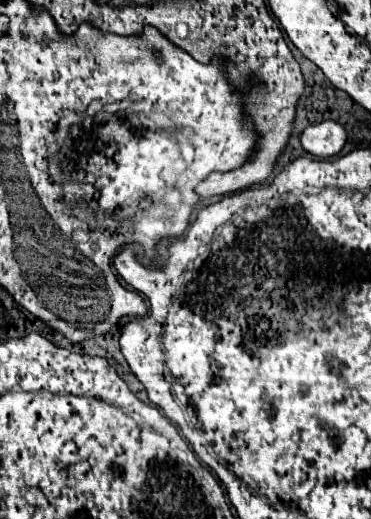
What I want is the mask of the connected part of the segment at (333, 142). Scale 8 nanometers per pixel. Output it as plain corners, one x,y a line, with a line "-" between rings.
328,119
328,121
322,121
318,125
310,125
302,133
300,141
302,141
302,147
310,155
326,159
326,157
334,157
342,151
344,143
346,143
346,131
342,125

